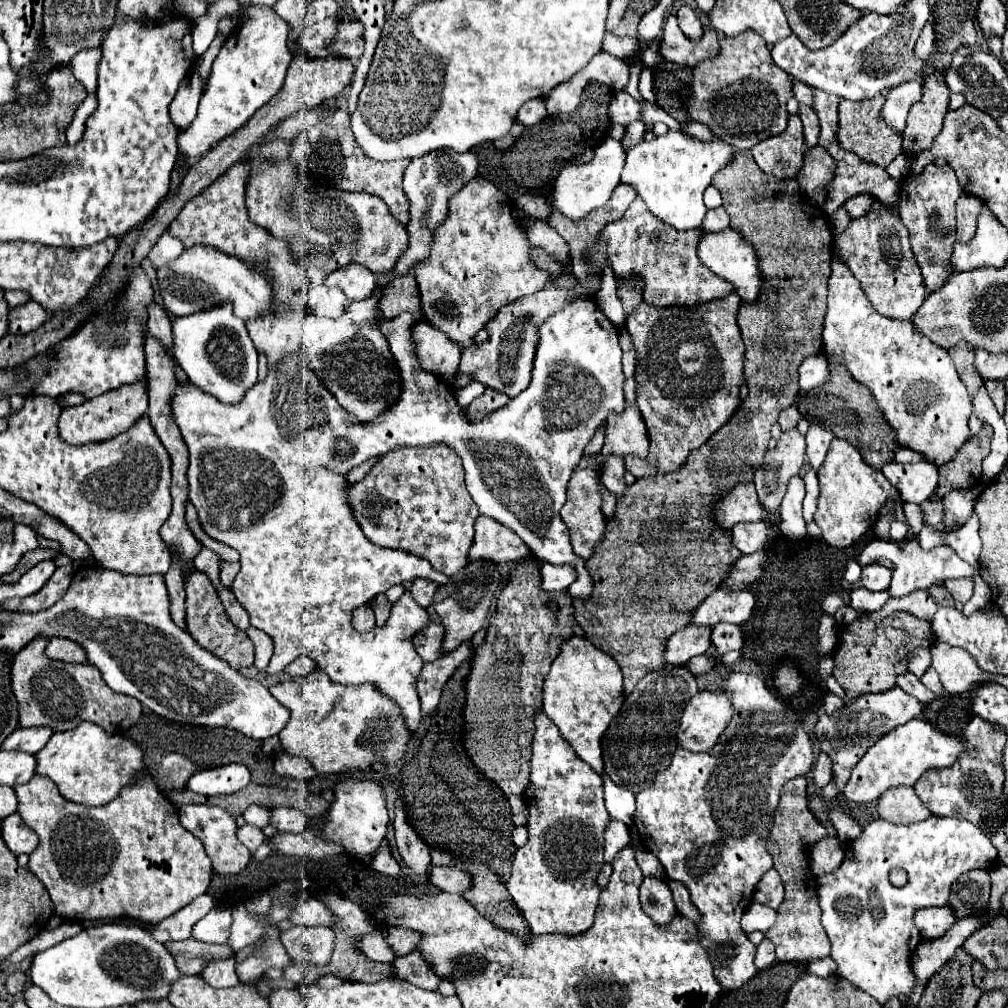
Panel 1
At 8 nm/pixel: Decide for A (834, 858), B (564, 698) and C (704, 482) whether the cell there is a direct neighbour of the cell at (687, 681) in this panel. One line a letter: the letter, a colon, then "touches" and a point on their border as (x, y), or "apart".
A: apart
B: touches (604, 733)
C: touches (643, 677)

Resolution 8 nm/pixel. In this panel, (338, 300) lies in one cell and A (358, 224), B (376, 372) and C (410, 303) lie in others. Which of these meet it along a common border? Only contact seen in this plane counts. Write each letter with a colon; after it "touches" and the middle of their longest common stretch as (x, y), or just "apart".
A: touches (314, 285)
B: touches (323, 316)
C: apart

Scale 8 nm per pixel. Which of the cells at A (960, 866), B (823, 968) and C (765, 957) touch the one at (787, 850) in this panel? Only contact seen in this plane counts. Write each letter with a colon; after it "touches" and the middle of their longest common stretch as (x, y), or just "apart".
A: touches (821, 916)
B: touches (817, 960)
C: touches (774, 948)

